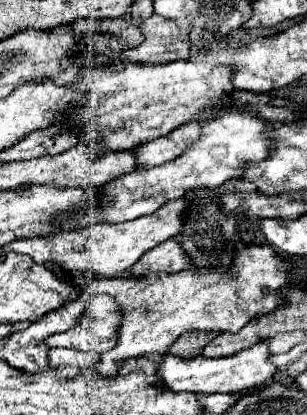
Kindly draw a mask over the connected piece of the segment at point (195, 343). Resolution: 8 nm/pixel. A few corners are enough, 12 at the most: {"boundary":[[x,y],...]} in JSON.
{"boundary":[[183,333],[169,355],[193,359],[219,333]]}

